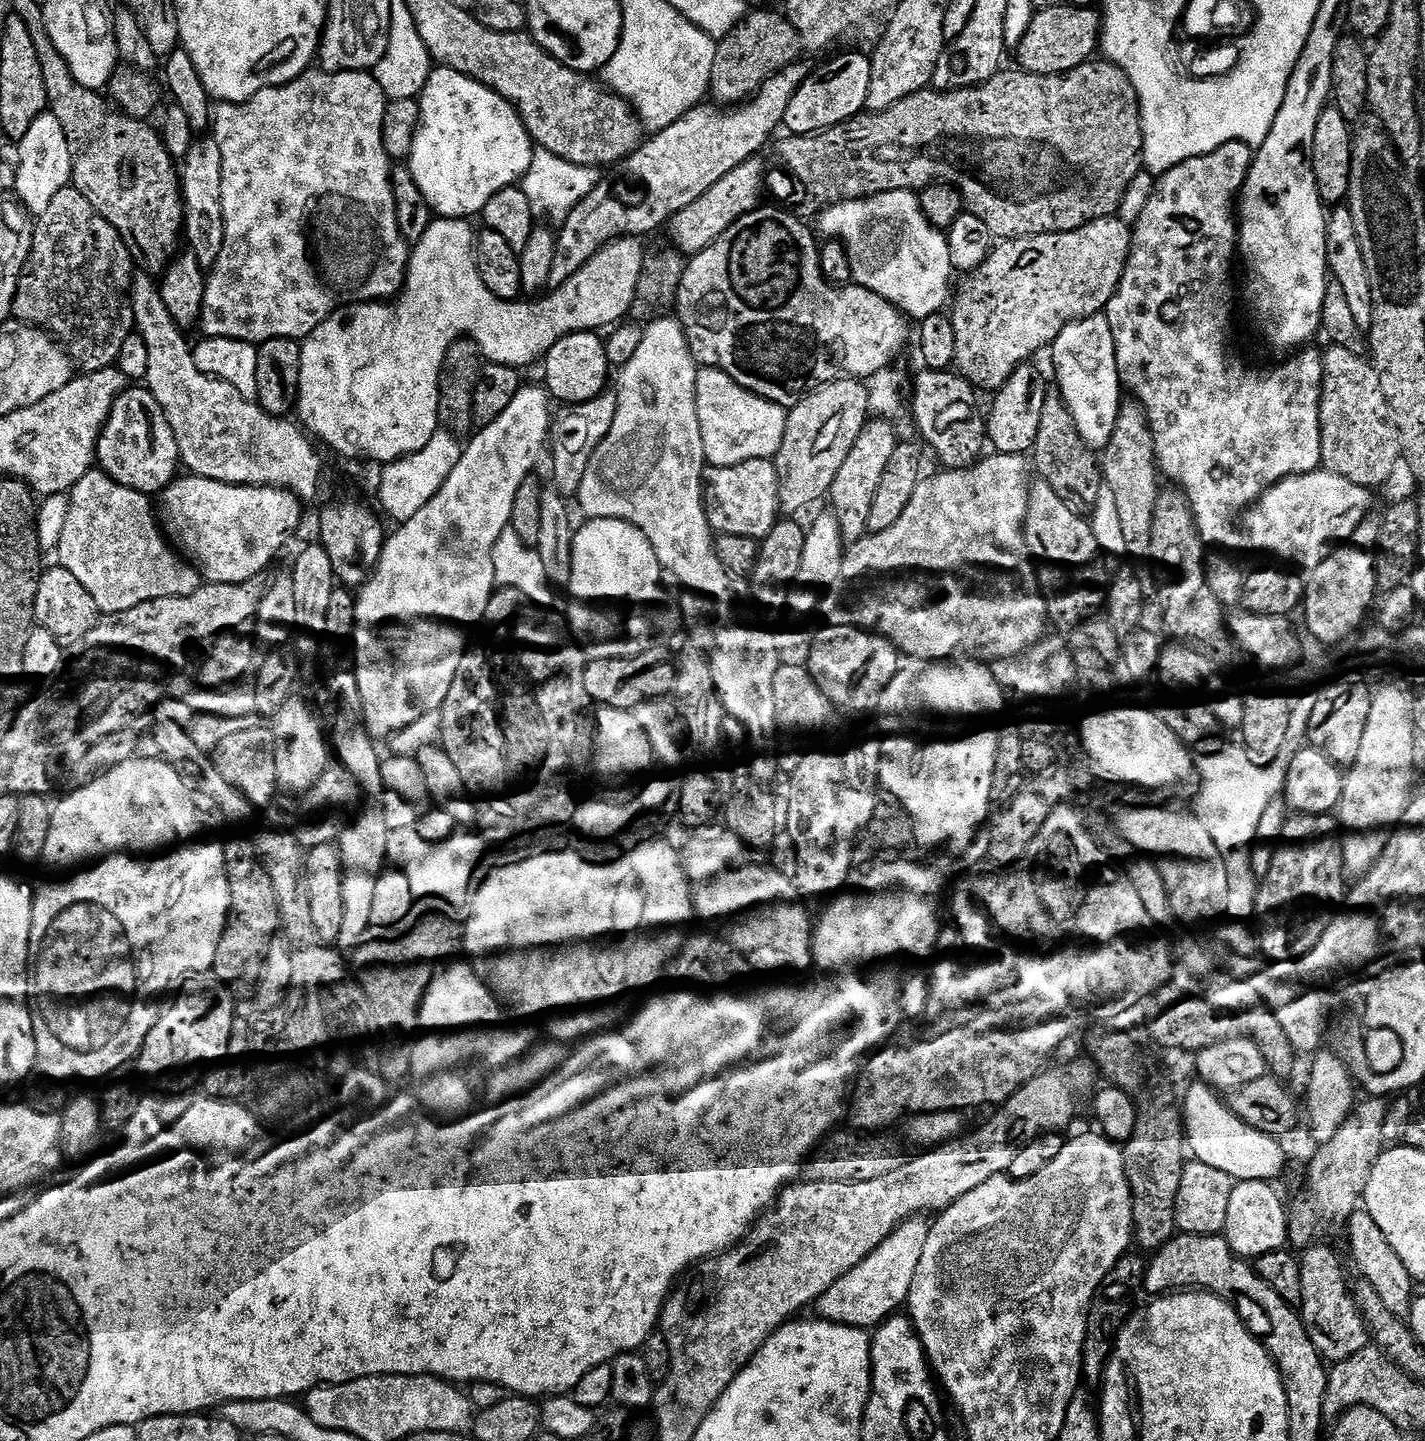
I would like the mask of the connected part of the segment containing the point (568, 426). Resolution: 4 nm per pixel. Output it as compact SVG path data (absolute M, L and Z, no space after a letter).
M605 390L600 395L590 398L581 404L569 404L559 409L561 412L555 413L554 419L550 424L550 456L552 452L552 476L556 479L554 484L555 491L565 497L575 497L577 490L582 482L582 474L586 474L586 466L592 457L592 449L600 445L610 434L610 426L614 426L614 414L616 413L616 394L615 391Z

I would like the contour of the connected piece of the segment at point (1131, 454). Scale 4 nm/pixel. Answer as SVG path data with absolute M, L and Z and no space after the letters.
M1125 399L1121 403L1118 420L1114 422L1114 434L1102 450L1102 483L1110 486L1115 495L1115 507L1118 509L1123 535L1126 537L1129 557L1147 557L1151 550L1154 510L1162 491L1159 479L1161 480L1161 477L1158 475L1152 431L1148 429L1148 416L1144 407L1137 404L1135 399Z

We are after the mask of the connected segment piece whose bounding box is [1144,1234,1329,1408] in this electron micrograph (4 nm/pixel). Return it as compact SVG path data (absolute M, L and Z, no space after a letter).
M1180 1234L1169 1240L1155 1256L1144 1276L1144 1288L1149 1292L1149 1297L1159 1298L1185 1290L1195 1290L1208 1292L1211 1296L1226 1301L1275 1362L1284 1383L1288 1406L1326 1406L1329 1369L1314 1342L1310 1342L1310 1334L1300 1318L1299 1311L1282 1302L1282 1298L1278 1298L1278 1294L1270 1290L1266 1282L1262 1282L1255 1267L1232 1251L1223 1235Z

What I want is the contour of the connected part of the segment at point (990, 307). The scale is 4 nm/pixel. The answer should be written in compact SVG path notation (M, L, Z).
M1115 215L1092 220L1078 230L1051 232L1041 236L1021 236L1019 240L1004 240L997 243L992 251L988 253L986 262L982 262L982 266L978 266L973 272L967 273L961 279L964 281L961 282L960 289L957 292L955 289L954 299L950 304L954 338L958 338L955 371L959 375L965 376L977 389L992 388L991 390L998 390L1007 382L1010 374L1014 374L1014 370L1019 364L1029 363L1035 352L1040 352L1043 348L1045 351L1056 341L1058 334L1062 334L1062 330L1068 324L1072 324L1075 320L1085 320L1087 316L1101 315L1107 309L1110 298L1114 298L1114 294L1120 285L1120 279L1124 276L1124 268L1128 265L1128 256L1132 253L1132 234L1133 229L1126 222L1120 220L1119 216Z

